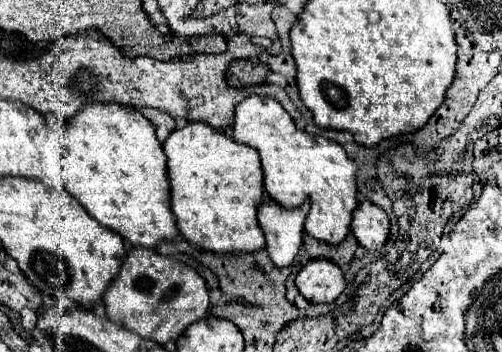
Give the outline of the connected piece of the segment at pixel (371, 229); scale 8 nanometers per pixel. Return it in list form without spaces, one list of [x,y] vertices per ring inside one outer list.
[[[362,201],[362,203],[358,203],[358,207],[352,213],[350,231],[356,235],[358,243],[364,249],[378,251],[388,237],[390,221],[382,207],[374,205],[370,201]]]

